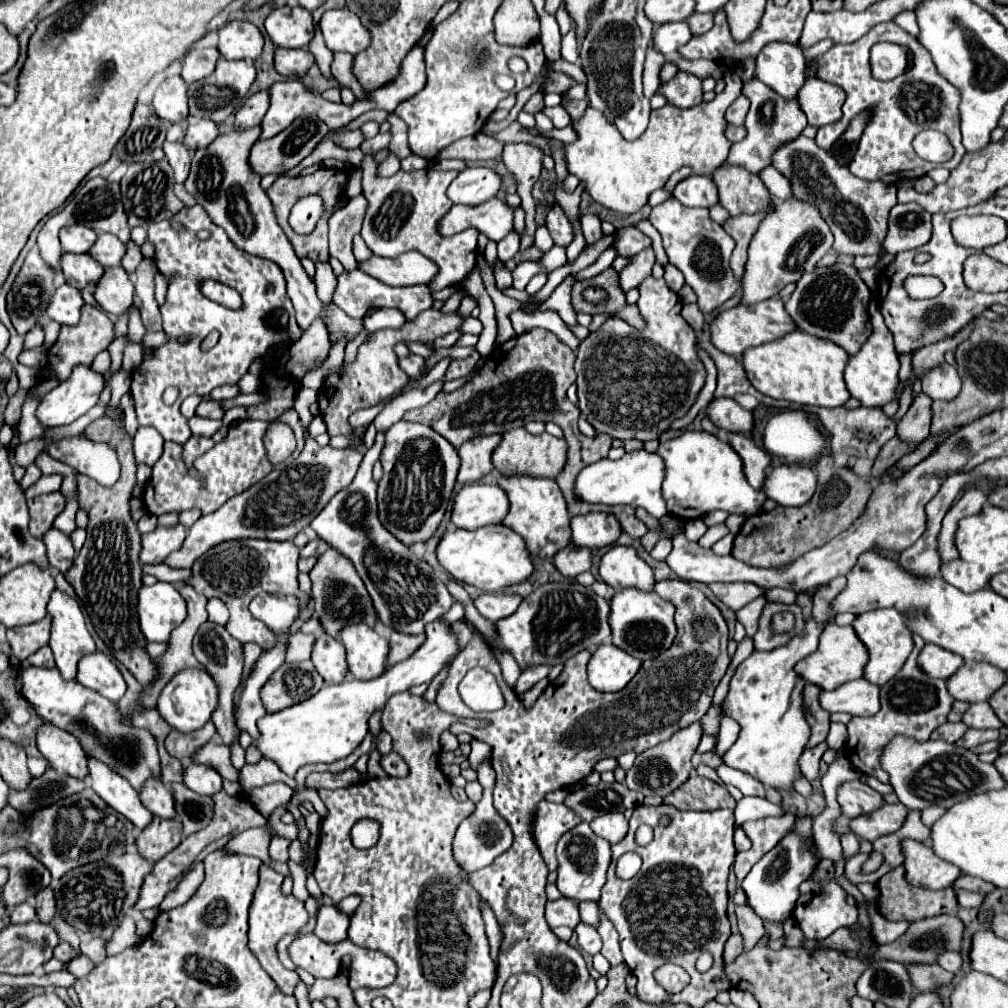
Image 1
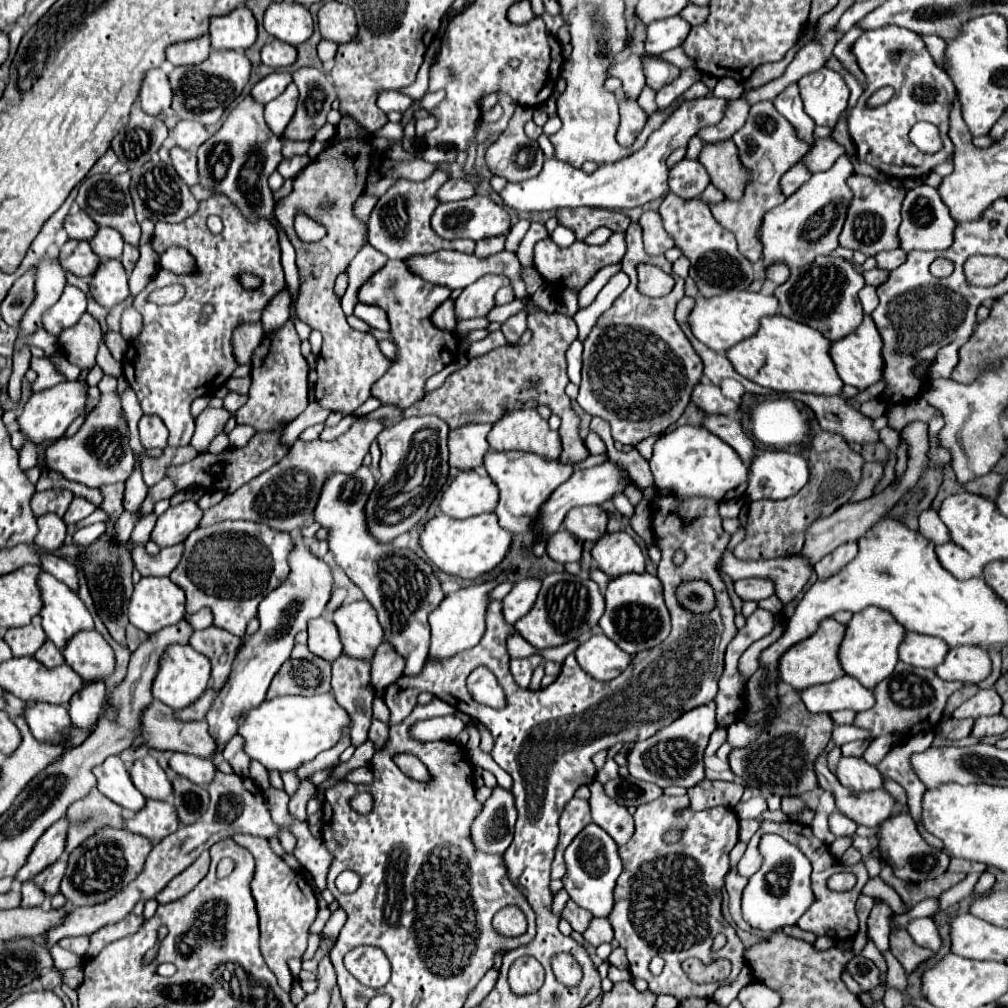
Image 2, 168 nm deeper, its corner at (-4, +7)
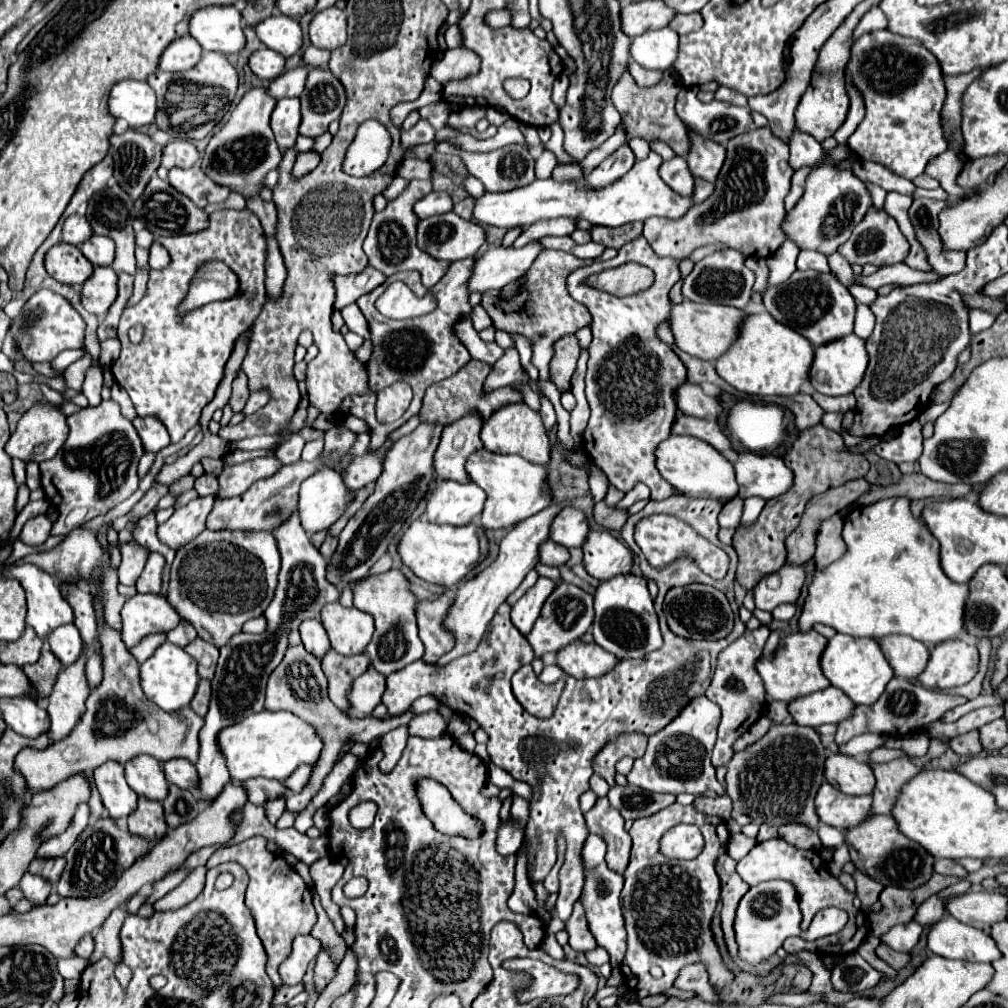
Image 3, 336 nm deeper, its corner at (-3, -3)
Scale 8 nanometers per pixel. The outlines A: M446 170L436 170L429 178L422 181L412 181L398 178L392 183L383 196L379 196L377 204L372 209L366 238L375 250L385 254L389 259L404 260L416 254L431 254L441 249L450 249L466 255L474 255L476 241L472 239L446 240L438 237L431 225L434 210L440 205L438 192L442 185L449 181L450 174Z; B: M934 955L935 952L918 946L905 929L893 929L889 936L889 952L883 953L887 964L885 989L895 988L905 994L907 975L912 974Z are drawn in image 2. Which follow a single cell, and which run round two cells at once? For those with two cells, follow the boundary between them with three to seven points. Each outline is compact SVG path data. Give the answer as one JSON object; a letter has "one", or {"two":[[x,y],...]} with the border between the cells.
{"A":"one","B":{"two":[[889,950],[899,963],[906,975]]}}

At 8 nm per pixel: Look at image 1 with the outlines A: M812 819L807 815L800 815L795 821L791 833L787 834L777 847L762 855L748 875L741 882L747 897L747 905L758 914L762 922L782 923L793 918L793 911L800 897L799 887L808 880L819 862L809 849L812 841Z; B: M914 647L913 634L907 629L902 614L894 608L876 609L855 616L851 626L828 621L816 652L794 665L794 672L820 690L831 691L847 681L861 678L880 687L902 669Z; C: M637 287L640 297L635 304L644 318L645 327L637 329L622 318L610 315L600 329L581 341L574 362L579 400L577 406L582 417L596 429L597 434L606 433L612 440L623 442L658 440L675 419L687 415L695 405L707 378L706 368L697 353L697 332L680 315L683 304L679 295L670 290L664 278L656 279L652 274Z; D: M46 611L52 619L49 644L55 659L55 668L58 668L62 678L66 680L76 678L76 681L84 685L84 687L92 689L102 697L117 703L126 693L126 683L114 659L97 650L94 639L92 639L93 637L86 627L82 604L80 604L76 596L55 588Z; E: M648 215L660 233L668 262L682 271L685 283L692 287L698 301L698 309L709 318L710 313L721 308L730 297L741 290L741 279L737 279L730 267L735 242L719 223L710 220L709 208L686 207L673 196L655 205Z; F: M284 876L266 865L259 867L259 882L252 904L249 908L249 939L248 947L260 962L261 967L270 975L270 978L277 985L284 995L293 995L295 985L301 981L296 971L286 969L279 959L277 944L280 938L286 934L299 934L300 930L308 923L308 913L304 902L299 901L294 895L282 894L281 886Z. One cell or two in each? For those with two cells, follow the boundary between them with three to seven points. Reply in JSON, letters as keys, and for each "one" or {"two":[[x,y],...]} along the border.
{"A":"one","B":{"two":[[851,625],[866,652],[866,663],[863,666],[862,677]]},"C":"one","D":{"two":[[96,650],[86,654],[77,663],[76,677]]},"E":"one","F":"one"}

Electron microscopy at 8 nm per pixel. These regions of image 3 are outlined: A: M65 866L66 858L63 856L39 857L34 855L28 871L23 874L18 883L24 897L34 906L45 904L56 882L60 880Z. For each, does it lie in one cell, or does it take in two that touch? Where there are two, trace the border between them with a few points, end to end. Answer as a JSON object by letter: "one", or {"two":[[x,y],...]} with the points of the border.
{"A":{"two":[[27,871],[44,877],[54,886]]}}

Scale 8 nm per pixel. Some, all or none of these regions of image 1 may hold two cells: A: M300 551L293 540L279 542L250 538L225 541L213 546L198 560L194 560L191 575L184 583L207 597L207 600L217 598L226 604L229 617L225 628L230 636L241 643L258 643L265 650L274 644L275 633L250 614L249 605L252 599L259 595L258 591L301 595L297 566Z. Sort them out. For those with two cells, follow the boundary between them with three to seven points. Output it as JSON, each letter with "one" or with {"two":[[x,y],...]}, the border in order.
{"A":"one"}

